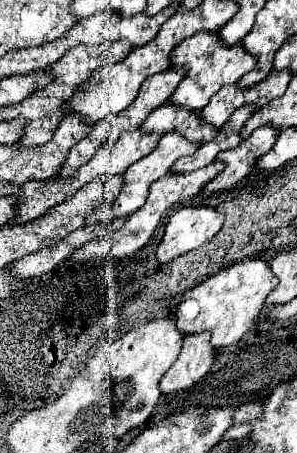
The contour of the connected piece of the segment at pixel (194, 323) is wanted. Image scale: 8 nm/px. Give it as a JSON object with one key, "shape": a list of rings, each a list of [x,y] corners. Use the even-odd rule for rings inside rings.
{"shape":[[[242,259],[184,293],[182,301],[178,303],[174,311],[176,327],[182,333],[210,331],[212,333],[210,343],[214,349],[236,345],[244,337],[244,333],[250,329],[250,325],[258,319],[264,299],[276,285],[278,285],[278,279],[272,275],[270,265],[266,261]]]}

